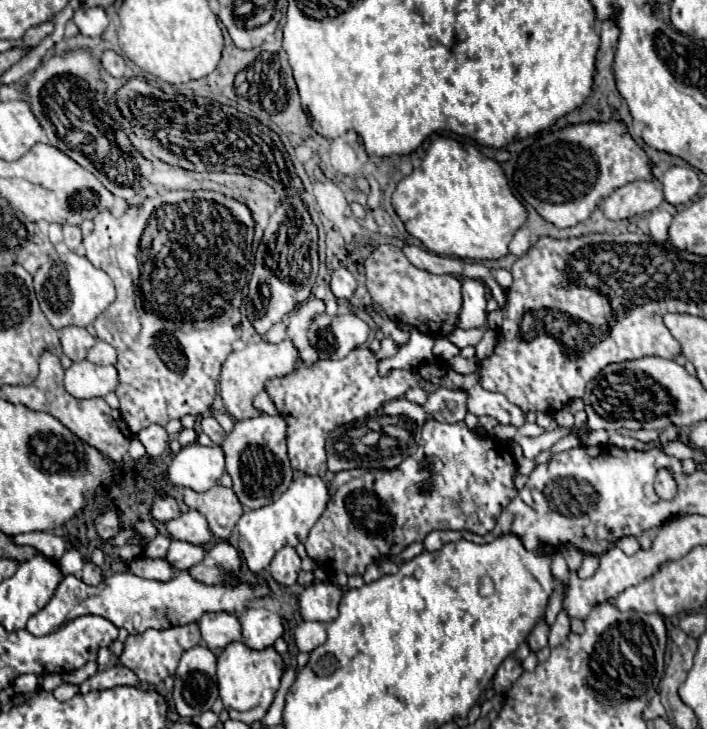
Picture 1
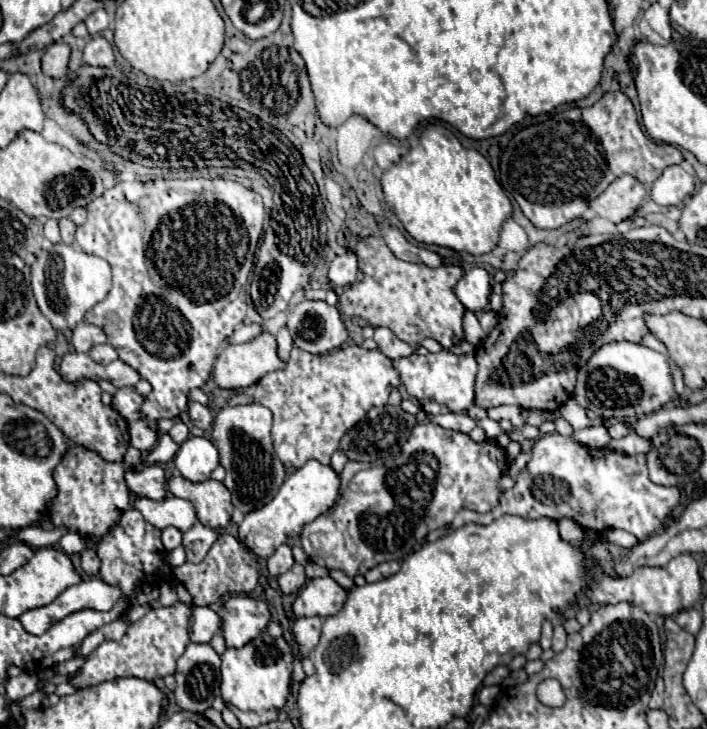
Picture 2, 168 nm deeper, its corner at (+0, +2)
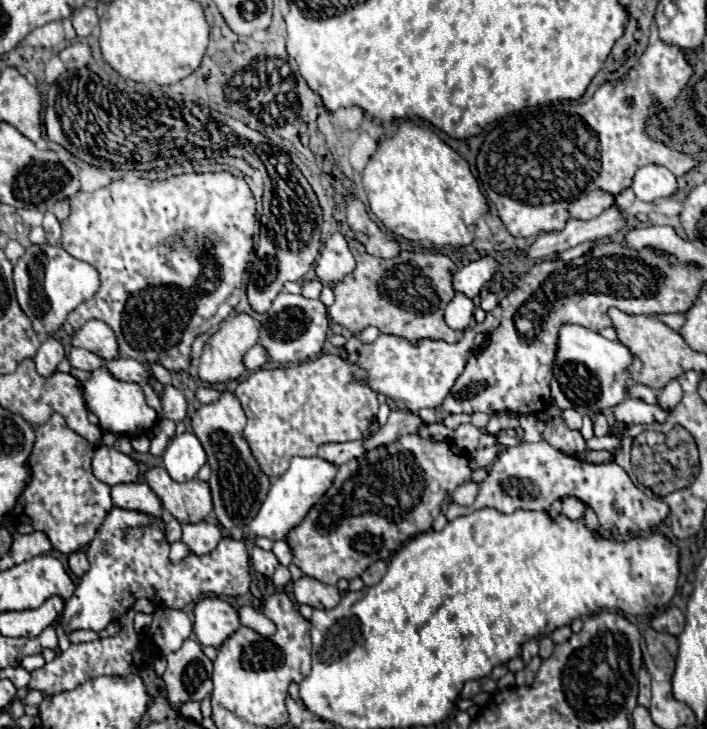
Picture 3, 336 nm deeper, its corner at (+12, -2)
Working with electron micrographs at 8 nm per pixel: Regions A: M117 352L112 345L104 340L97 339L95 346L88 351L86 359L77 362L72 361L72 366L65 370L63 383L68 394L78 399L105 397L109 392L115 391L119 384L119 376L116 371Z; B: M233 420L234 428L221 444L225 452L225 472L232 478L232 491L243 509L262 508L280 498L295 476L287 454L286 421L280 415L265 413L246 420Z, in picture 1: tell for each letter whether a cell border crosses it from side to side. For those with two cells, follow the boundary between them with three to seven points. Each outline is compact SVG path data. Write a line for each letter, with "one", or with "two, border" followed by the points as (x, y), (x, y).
A: two, border (84, 359), (102, 365), (114, 365)
B: one

